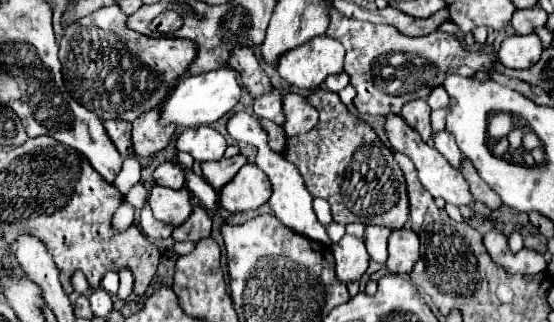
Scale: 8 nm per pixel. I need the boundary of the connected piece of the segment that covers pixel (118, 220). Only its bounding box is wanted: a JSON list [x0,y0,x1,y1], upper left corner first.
[113,201,135,231]

